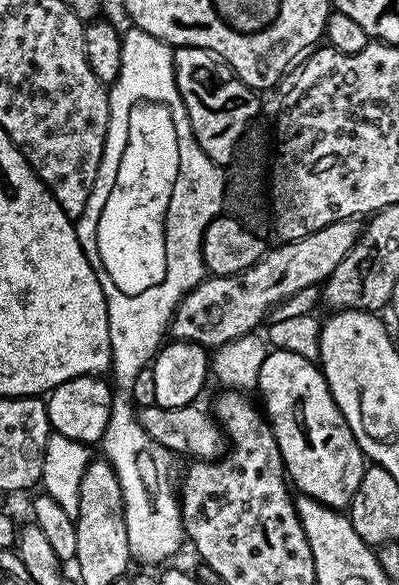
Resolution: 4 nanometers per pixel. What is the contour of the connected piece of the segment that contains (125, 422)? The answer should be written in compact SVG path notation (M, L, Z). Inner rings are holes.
M133 26L127 27L127 29L125 29L125 31L122 32L122 49L120 50L120 62L122 63L122 65L120 66L120 74L116 77L116 79L114 79L113 84L109 85L109 88L108 88L108 91L110 94L110 121L108 122L108 130L106 131L106 141L104 142L104 154L102 155L102 161L100 162L100 170L96 174L96 182L92 186L92 194L88 198L88 206L84 206L84 214L78 219L78 221L76 221L76 227L78 230L78 241L80 242L80 246L84 250L84 254L86 256L92 256L92 226L96 224L96 218L98 218L98 212L100 212L100 208L102 208L102 204L104 204L104 198L106 198L106 192L108 192L108 188L110 188L110 184L112 184L112 180L114 180L114 170L118 170L118 166L120 166L122 162L126 162L126 166L128 166L128 164L134 164L134 162L138 160L138 166L146 166L146 168L150 170L150 174L146 174L146 176L150 176L150 182L154 182L154 180L158 180L158 182L162 182L162 184L172 184L172 206L174 206L174 204L176 204L176 206L184 206L184 210L176 210L176 212L172 212L172 214L170 214L170 234L172 234L172 236L170 236L170 246L168 246L168 256L166 256L166 270L164 270L164 276L162 276L162 280L160 280L158 284L154 284L154 286L152 286L152 288L150 288L148 292L120 292L120 290L104 290L104 298L106 299L106 305L108 306L108 334L110 335L109 371L111 373L114 372L114 380L112 379L114 405L110 407L110 417L108 418L108 426L106 427L106 432L102 436L100 441L100 449L102 448L101 455L105 457L105 459L110 461L110 464L116 470L116 474L118 475L118 481L120 482L120 490L122 491L122 501L124 502L124 506L126 507L126 529L128 530L128 534L130 535L131 553L133 553L135 557L142 556L142 560L146 564L159 563L158 565L161 565L163 562L166 562L166 561L161 562L161 560L166 560L169 558L169 556L176 555L177 552L181 550L182 544L184 545L184 541L186 540L186 531L184 530L184 526L182 525L182 506L181 506L179 497L176 495L175 485L174 485L174 488L172 485L170 485L170 460L172 460L171 453L167 452L164 446L160 446L160 442L156 442L152 438L148 438L148 434L146 433L144 428L140 426L140 422L138 421L138 416L136 413L136 405L134 401L132 400L132 390L130 389L130 387L132 386L132 382L136 382L136 374L140 374L140 370L144 370L151 363L151 361L153 361L154 357L158 355L158 350L159 348L162 347L164 343L164 337L167 335L167 332L168 332L168 325L170 323L170 318L171 316L174 315L174 310L175 308L177 308L179 302L182 300L182 297L185 296L186 293L192 291L192 289L194 289L195 286L197 286L198 284L201 284L204 277L207 275L206 263L202 260L202 239L204 238L204 230L223 211L224 205L222 203L222 199L224 198L224 186L226 185L226 178L225 178L223 169L219 167L219 165L213 164L212 161L208 157L206 157L206 155L204 154L204 150L200 150L200 146L198 145L198 143L196 142L196 138L192 134L192 126L190 125L190 119L188 118L188 114L186 113L186 107L184 106L184 102L180 98L180 90L176 86L176 78L174 77L174 48L171 47L171 45L166 44L160 38L156 38L155 36L153 36L152 34L148 34L144 30L140 30L139 28L136 28Z

